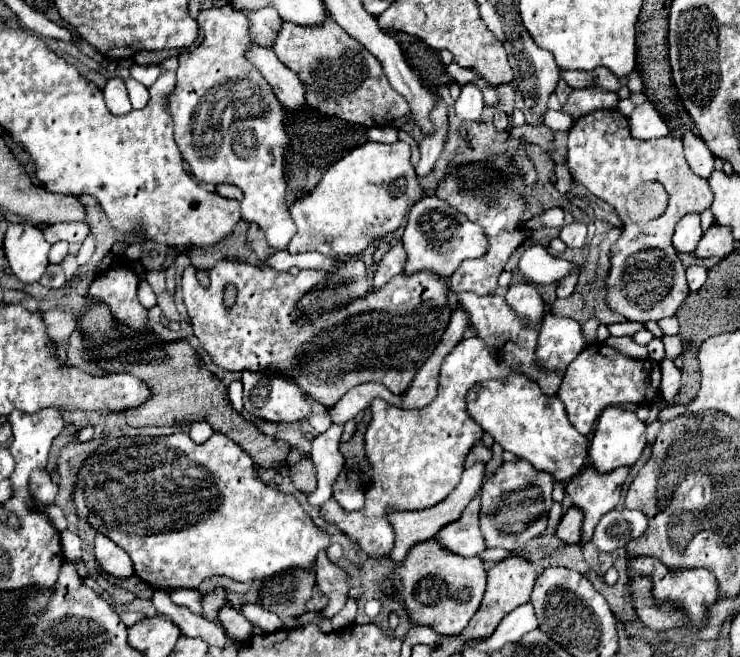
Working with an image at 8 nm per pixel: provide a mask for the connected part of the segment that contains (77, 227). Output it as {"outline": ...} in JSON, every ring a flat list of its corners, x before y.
{"outline":[[69,222,69,224,53,224,53,226,47,226,43,228,43,234,45,234,45,240,55,244,59,240,65,240,69,244,81,244,87,234,89,234,89,222]]}

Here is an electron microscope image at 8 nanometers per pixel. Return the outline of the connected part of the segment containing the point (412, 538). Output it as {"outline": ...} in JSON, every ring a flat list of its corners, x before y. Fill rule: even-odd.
{"outline":[[473,464,471,468,465,468,465,470,463,470,463,478,461,478,461,482,457,484,457,488,455,488,445,500,441,500,439,504,435,504,433,508,413,510,413,512,405,512,405,510,401,510,401,508,389,508,387,516,389,516,389,522,391,522,393,532,395,532,395,544,393,544,391,552,389,552,389,558,391,558,393,562,401,562,413,544,433,538,445,524,457,520,457,518,461,516,461,512,465,510,465,506,467,506,467,504,477,496,477,492,481,490,481,484,483,484,483,468,485,468,483,464]]}

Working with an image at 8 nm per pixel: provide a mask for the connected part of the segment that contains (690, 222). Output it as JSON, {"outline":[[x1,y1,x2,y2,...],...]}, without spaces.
{"outline":[[687,214,679,220,675,234,673,234,673,248,679,254,691,254,699,240,701,240,701,226,699,226,699,214]]}

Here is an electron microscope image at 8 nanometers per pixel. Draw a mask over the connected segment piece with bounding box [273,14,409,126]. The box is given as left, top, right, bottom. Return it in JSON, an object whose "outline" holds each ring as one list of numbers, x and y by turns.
{"outline":[[331,14,321,28,301,28,283,22,273,50,305,84,309,106,323,114,337,116,351,124,387,126,409,112,407,100,389,86,379,60,363,44,357,44]]}

